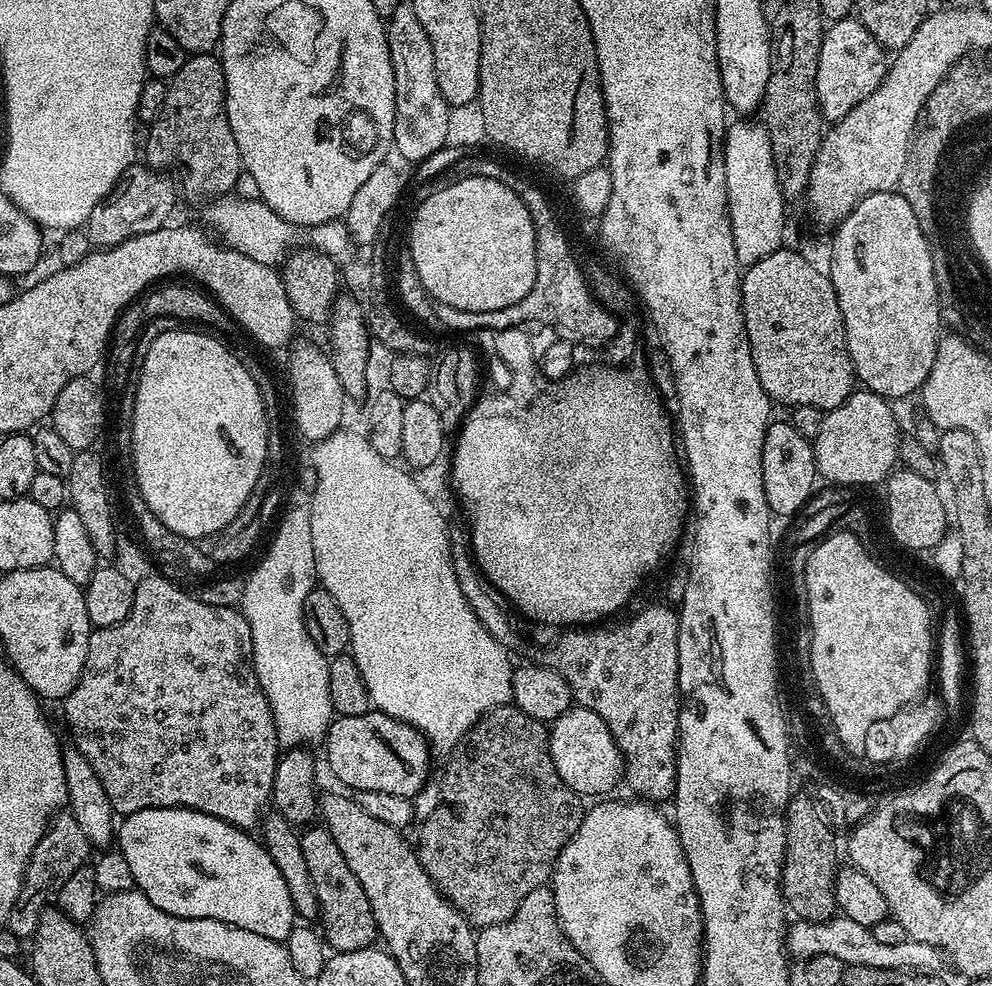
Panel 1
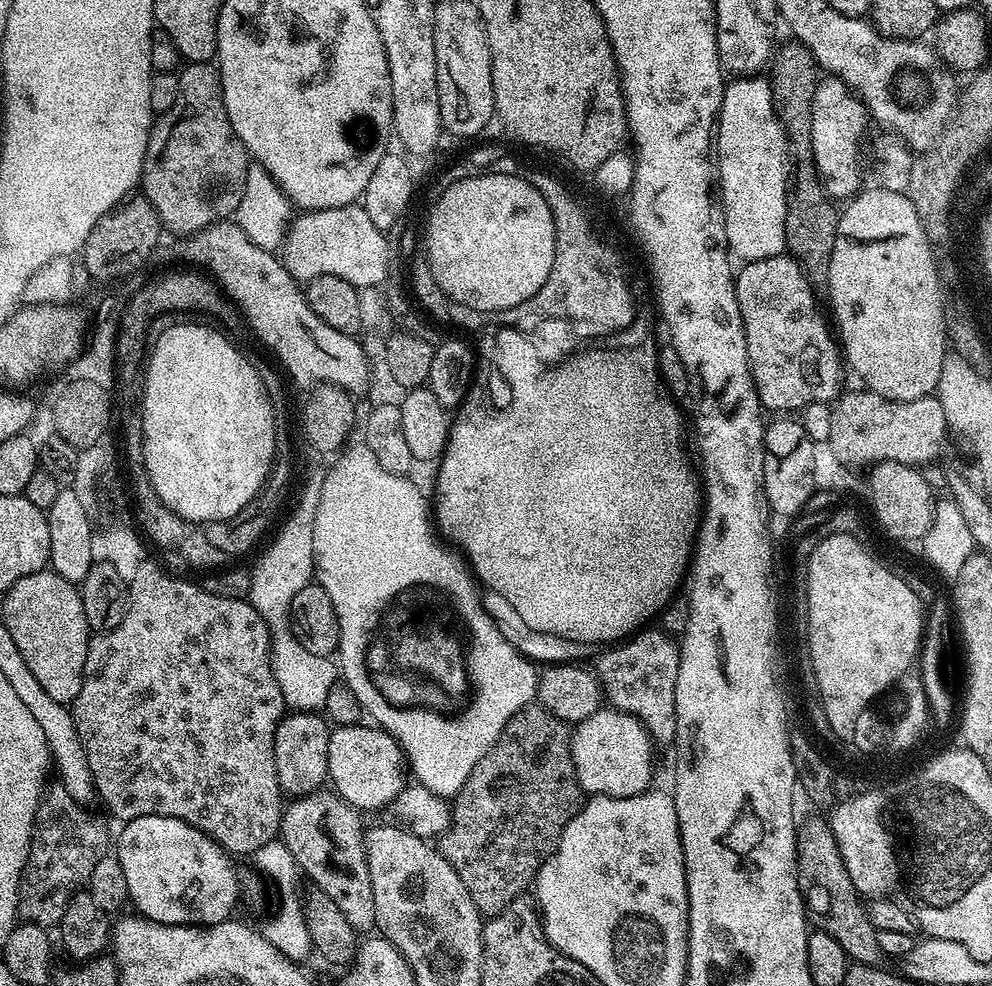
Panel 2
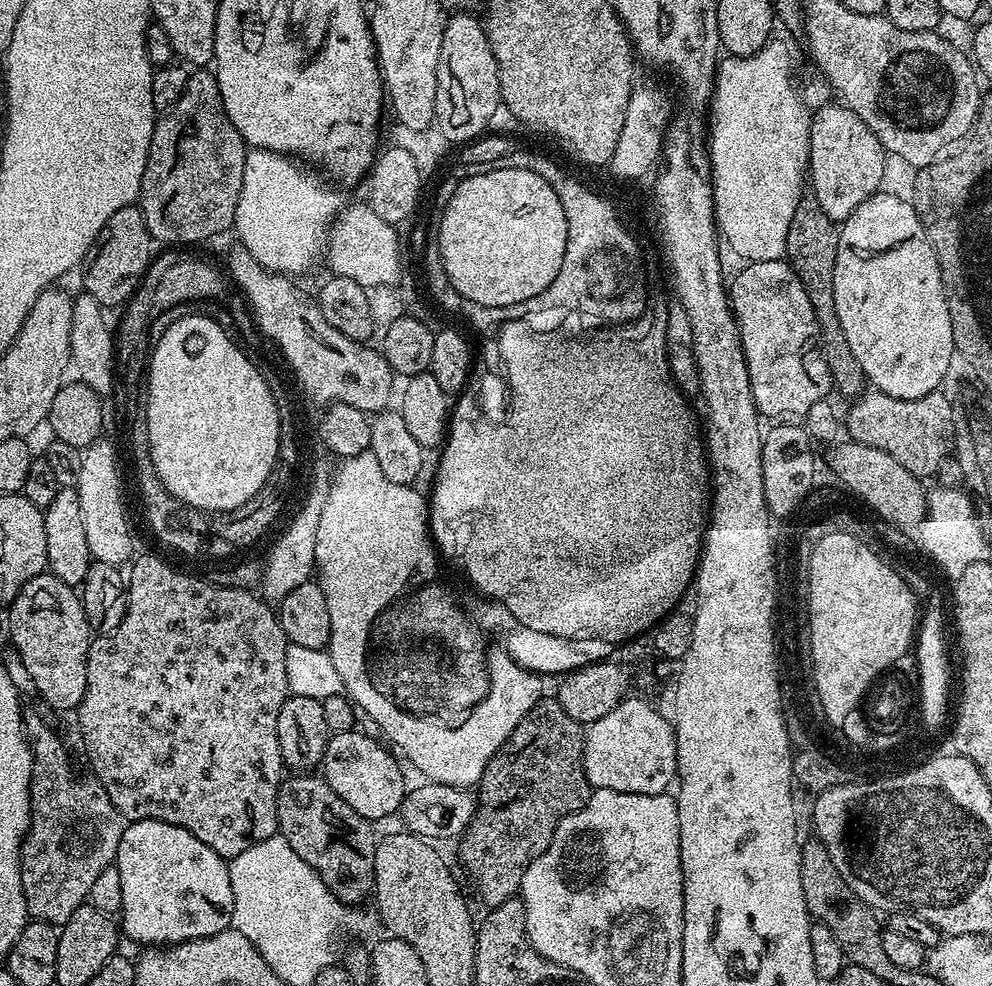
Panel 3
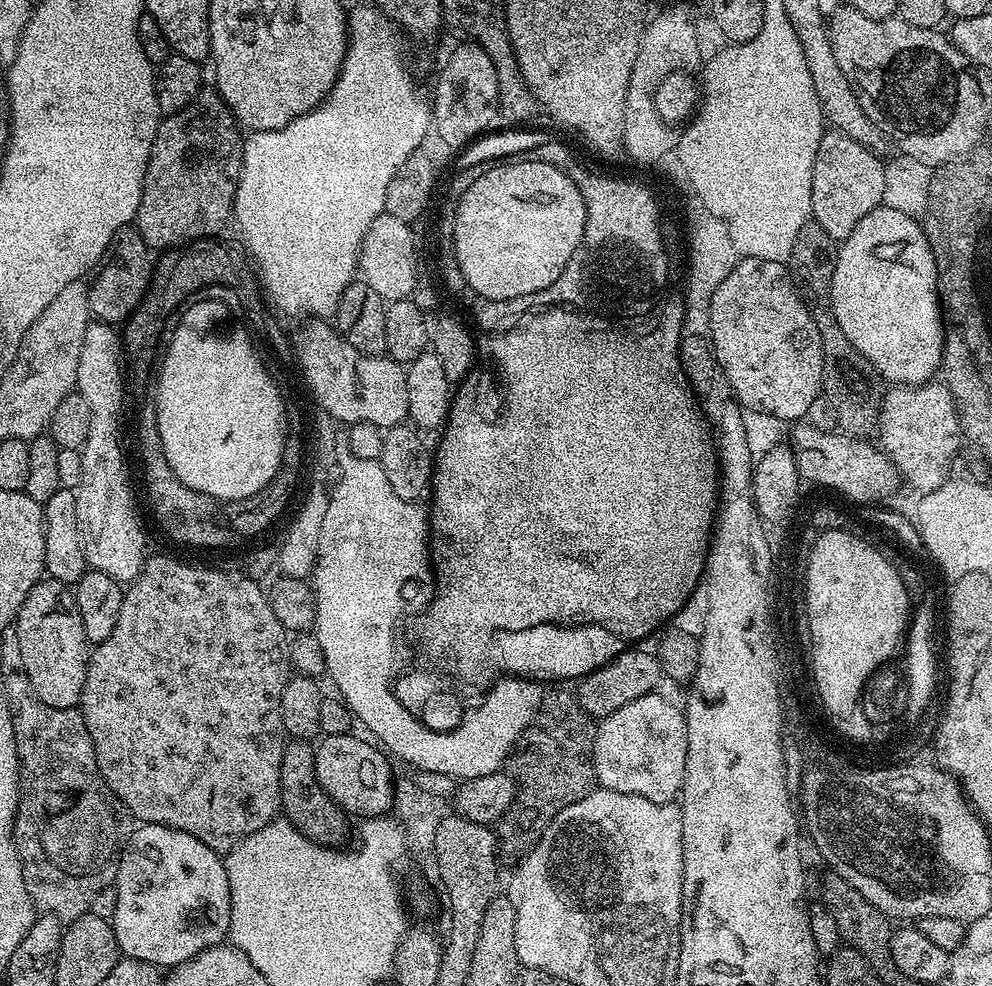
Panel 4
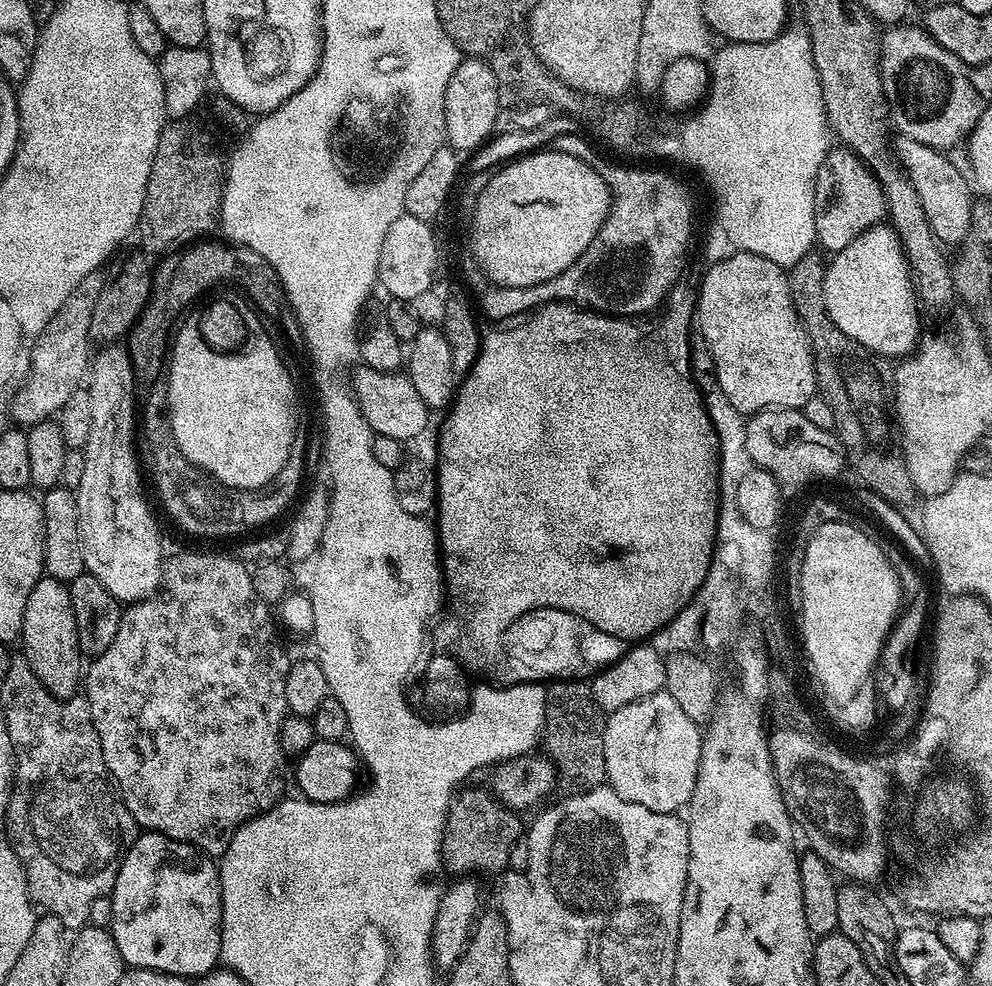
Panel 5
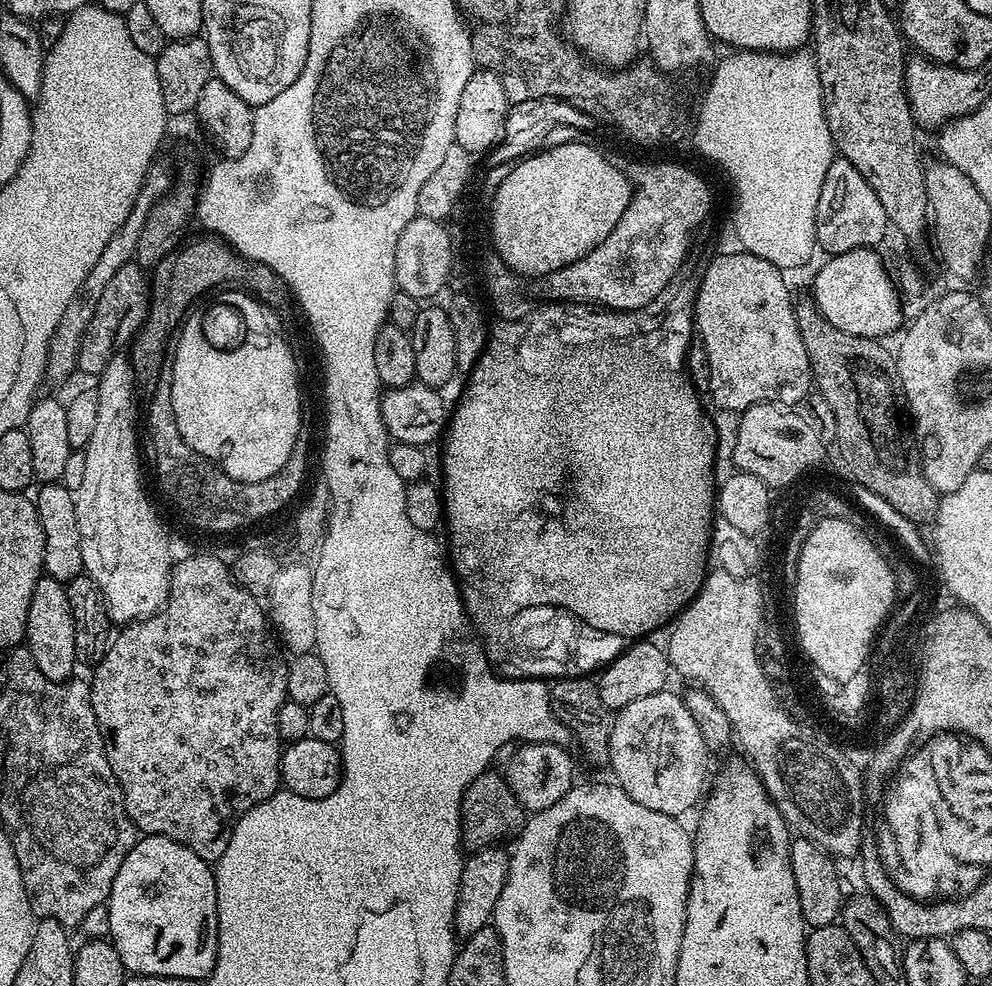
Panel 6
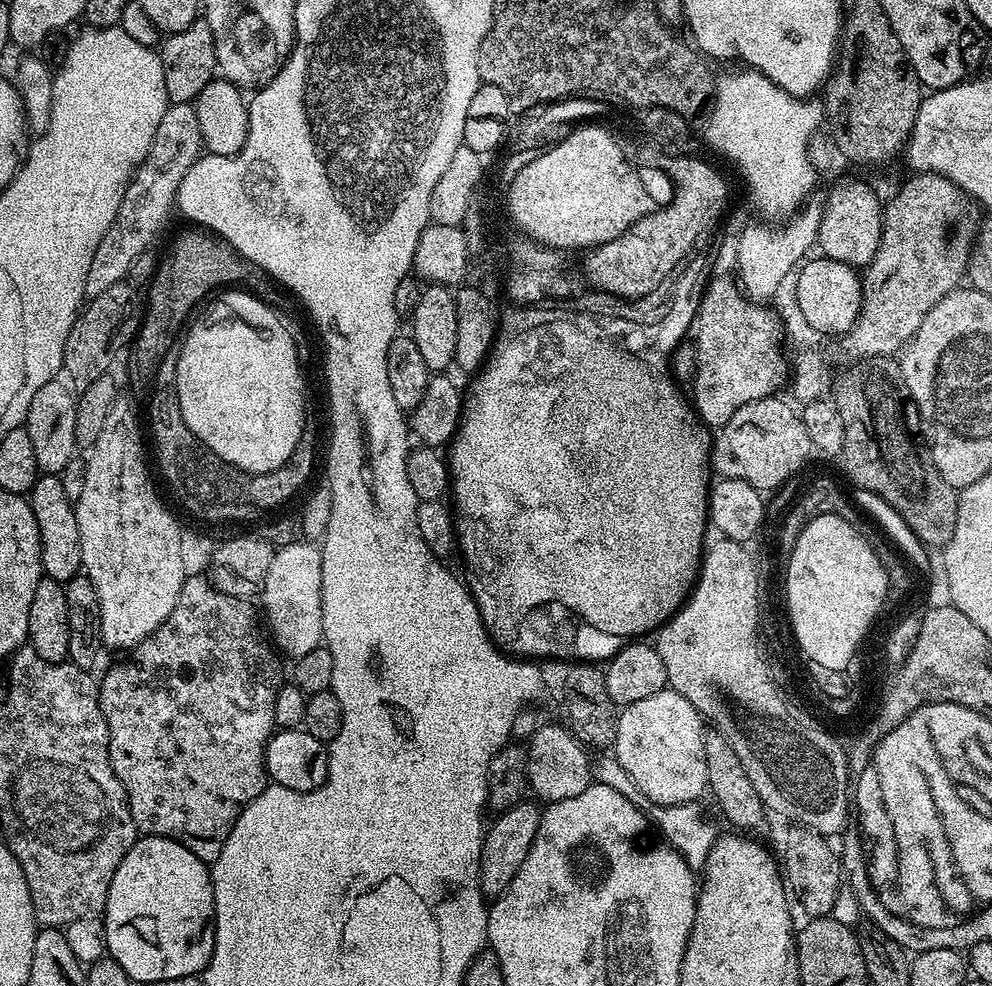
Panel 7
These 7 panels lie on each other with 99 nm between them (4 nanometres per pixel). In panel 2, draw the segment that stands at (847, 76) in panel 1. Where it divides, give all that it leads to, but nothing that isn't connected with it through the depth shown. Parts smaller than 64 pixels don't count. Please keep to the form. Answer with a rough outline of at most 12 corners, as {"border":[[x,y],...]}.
{"border":[[837,78],[814,90],[810,142],[833,201],[861,191],[864,101]]}

